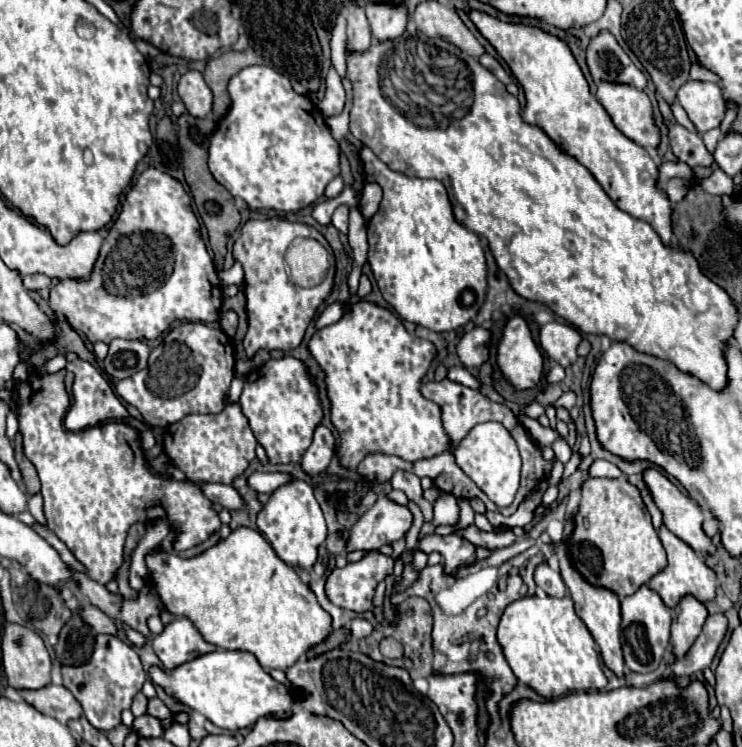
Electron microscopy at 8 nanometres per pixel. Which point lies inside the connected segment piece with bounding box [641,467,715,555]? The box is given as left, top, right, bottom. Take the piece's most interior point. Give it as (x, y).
(681, 514)

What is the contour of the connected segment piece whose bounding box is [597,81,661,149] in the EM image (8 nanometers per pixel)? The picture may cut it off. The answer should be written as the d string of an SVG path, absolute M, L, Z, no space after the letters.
M603 81L603 85L597 87L597 99L625 137L643 149L659 147L661 131L653 119L651 99L643 91L631 85L611 85Z

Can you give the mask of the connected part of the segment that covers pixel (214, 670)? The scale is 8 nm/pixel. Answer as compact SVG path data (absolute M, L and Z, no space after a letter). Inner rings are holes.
M217 649L213 653L199 655L193 661L187 661L171 671L151 665L149 679L153 681L153 685L163 687L163 691L181 705L205 715L211 723L229 731L251 727L259 717L265 715L289 717L289 707L295 703L289 687L277 683L269 673L265 673L255 657L247 651Z

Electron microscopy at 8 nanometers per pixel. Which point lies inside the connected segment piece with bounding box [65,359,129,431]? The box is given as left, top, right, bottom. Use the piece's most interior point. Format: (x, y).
(95, 402)

